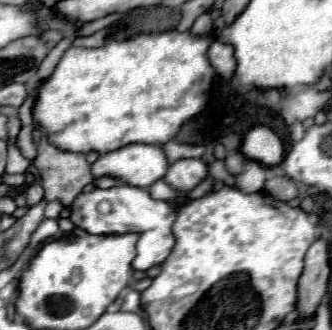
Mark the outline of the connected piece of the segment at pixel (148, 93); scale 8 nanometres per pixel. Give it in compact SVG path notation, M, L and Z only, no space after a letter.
M174 30L174 32L140 34L140 36L134 36L134 38L130 38L130 40L122 40L122 42L110 40L110 42L108 42L106 46L102 46L102 48L78 48L78 46L70 46L70 48L62 54L62 58L60 58L56 70L52 72L52 76L50 76L50 78L40 86L40 90L38 90L38 100L36 100L36 104L34 104L34 122L36 122L44 132L50 134L50 142L52 142L52 144L56 144L58 148L68 150L68 152L82 152L82 154L86 154L86 152L96 150L98 154L106 154L106 152L124 148L124 146L128 146L128 144L132 144L132 142L162 146L162 144L170 142L170 140L178 134L180 126L182 126L186 120L198 116L198 114L206 108L208 96L212 96L214 84L216 84L216 80L214 80L214 78L216 78L216 72L214 72L214 68L212 68L210 62L208 62L208 48L210 48L212 40L214 40L212 36L194 36L192 32L176 32L176 30Z

